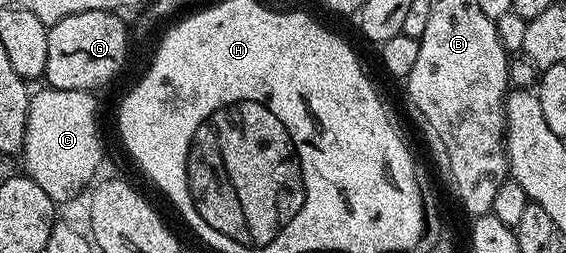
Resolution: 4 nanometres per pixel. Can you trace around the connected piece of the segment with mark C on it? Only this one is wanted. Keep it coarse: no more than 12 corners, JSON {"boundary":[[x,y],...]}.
{"boundary":[[30,96],[21,170],[59,205],[104,157],[98,103]]}

